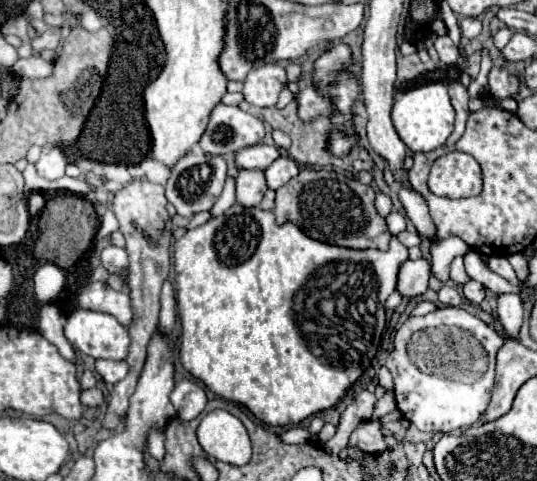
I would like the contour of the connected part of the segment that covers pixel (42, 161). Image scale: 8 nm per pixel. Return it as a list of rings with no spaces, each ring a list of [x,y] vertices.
[[[59,144],[43,146],[41,158],[35,164],[37,172],[47,180],[57,180],[65,176],[65,166],[67,166],[67,156]]]

